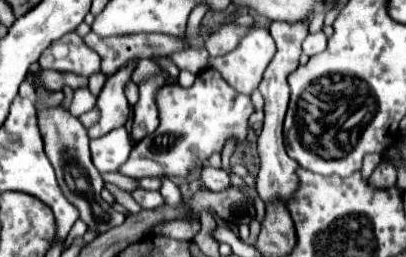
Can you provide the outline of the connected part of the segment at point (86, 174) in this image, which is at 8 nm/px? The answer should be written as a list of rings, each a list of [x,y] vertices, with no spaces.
[[[62,102],[58,106],[40,106],[36,116],[44,140],[44,152],[56,170],[56,178],[60,188],[64,190],[64,196],[78,208],[80,218],[88,224],[88,228],[96,228],[98,232],[106,232],[114,226],[120,226],[126,220],[126,216],[116,212],[110,204],[106,204],[100,198],[104,182],[100,178],[100,172],[94,168],[90,160],[90,148],[88,148],[90,140],[86,136],[86,128],[82,126],[82,122],[76,116],[72,116]]]

